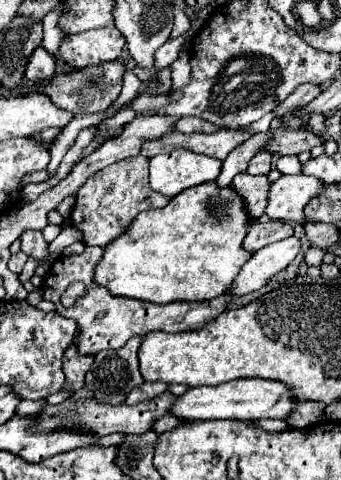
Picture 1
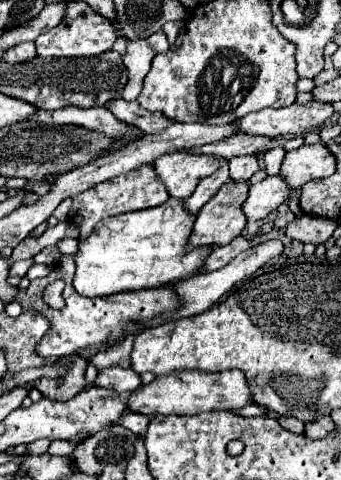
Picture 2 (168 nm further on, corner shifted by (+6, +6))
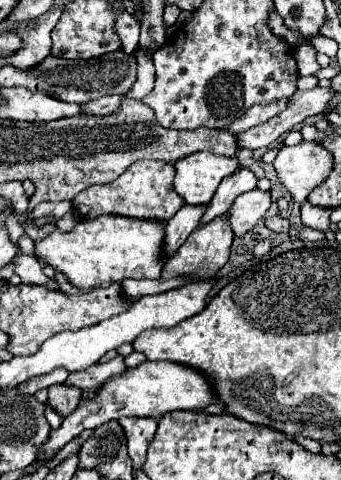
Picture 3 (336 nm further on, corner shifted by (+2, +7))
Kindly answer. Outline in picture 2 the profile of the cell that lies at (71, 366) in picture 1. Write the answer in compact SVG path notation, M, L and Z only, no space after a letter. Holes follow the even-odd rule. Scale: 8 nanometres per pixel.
M75 358L75 362L71 362L69 372L63 378L57 378L57 380L39 378L33 384L49 400L69 400L75 394L79 394L81 390L85 390L85 386L87 386L85 370L87 370L87 360Z

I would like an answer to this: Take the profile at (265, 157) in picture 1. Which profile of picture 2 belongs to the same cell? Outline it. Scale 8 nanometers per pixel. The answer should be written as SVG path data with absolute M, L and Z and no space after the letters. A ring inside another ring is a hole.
M237 156L229 160L229 180L249 182L249 178L259 170L255 156Z

